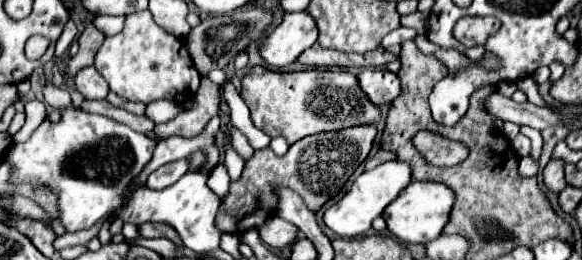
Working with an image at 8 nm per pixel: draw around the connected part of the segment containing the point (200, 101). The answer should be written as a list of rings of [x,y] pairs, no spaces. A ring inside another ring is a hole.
[[[200,83],[198,93],[194,95],[192,107],[188,111],[182,111],[176,115],[176,119],[156,125],[156,135],[160,141],[180,135],[180,137],[196,137],[204,131],[204,127],[208,125],[208,121],[218,115],[220,111],[220,87],[214,83]]]

